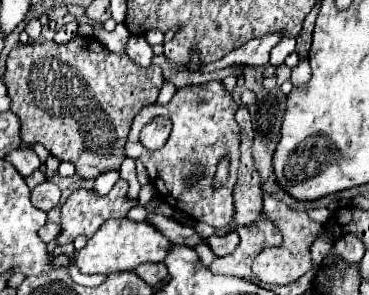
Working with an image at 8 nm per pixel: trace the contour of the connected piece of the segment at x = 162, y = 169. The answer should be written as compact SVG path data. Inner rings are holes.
M208 81L204 85L188 85L180 87L168 105L148 105L144 107L132 121L130 133L128 133L128 157L140 159L150 175L152 185L158 189L158 193L164 197L164 201L188 217L208 223L212 227L222 227L232 221L234 217L234 203L232 203L232 187L236 183L236 173L240 165L240 127L234 121L234 113L238 109L238 103L232 99L232 95L226 91L226 87L220 81ZM156 115L166 115L172 121L172 133L168 143L158 149L150 151L140 141L140 129ZM220 159L230 161L230 175L228 181L216 189L214 187L214 175ZM202 171L202 179L186 187L184 177L194 175Z

